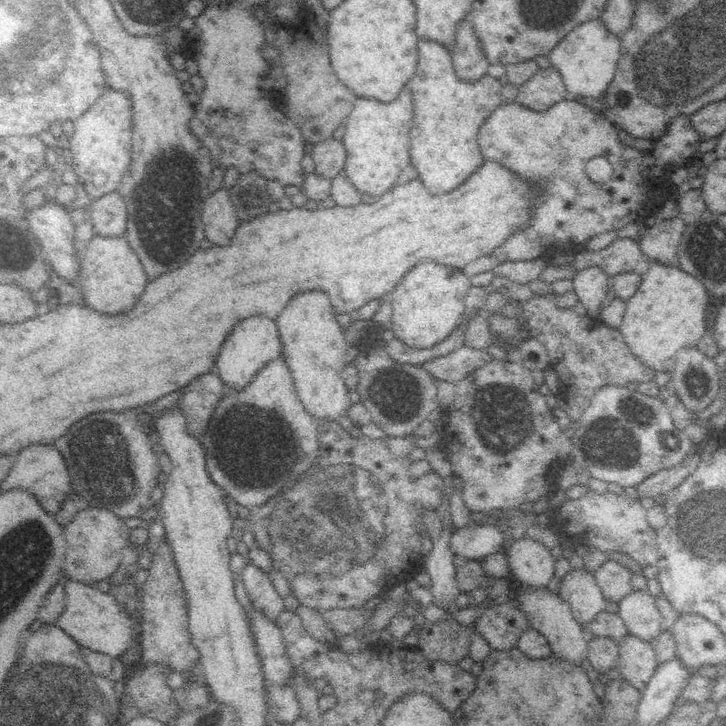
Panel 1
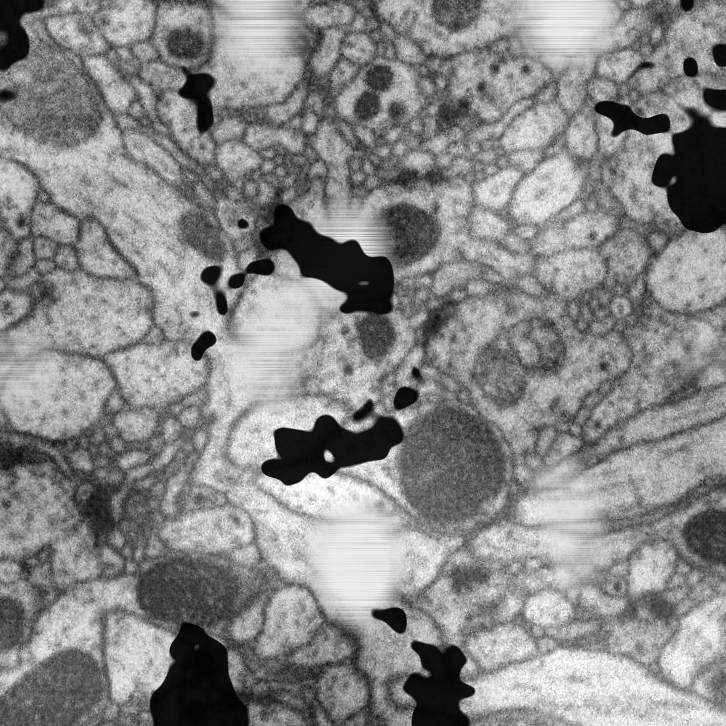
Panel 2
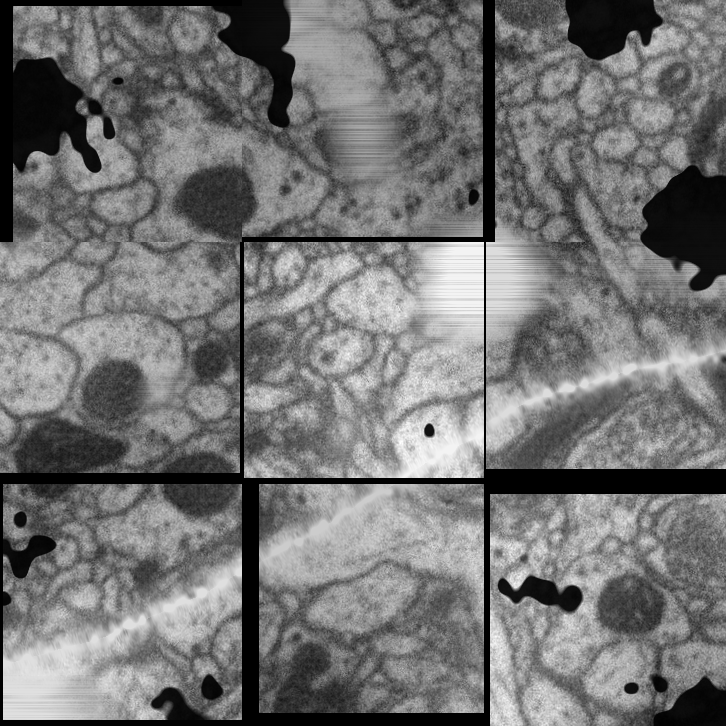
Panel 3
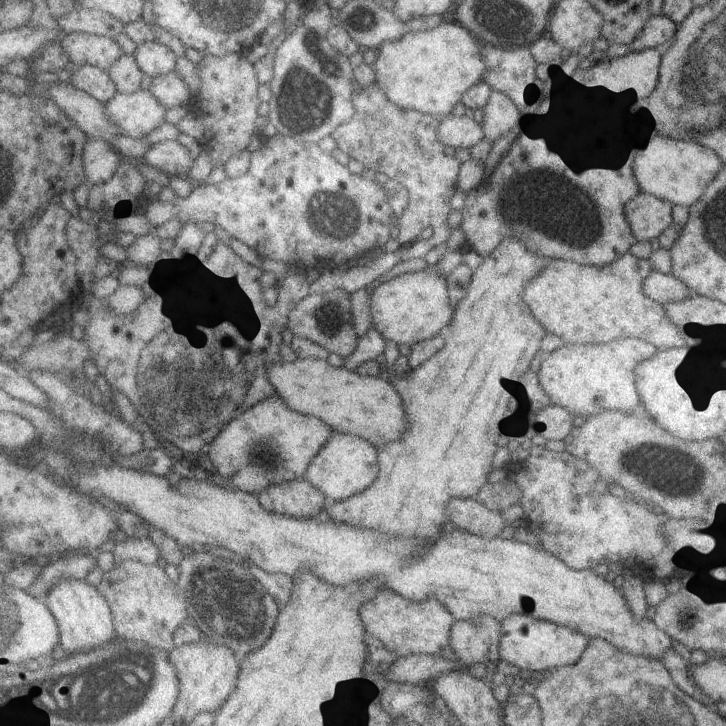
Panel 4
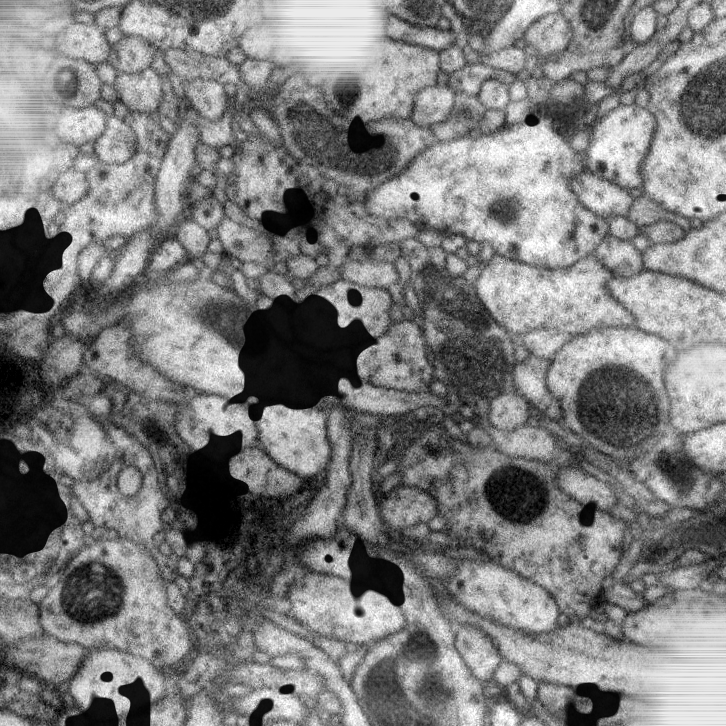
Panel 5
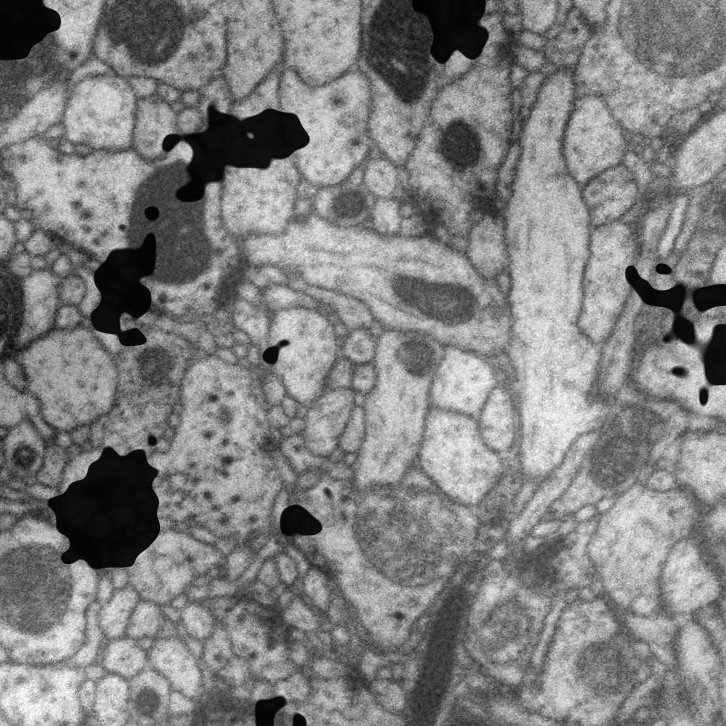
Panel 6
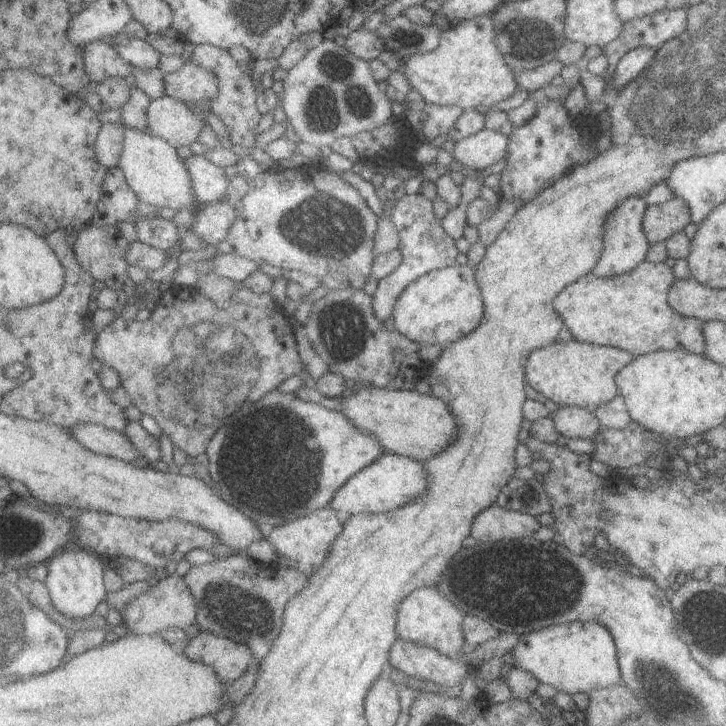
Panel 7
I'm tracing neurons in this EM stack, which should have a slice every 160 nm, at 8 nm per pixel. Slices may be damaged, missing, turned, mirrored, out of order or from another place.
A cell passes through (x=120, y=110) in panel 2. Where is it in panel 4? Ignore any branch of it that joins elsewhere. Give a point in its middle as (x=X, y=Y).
(x=660, y=27)

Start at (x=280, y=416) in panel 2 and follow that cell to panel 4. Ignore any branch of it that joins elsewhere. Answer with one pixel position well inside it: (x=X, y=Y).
(x=370, y=407)

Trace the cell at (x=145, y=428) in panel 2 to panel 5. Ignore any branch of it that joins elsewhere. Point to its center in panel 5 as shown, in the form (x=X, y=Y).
(x=510, y=411)

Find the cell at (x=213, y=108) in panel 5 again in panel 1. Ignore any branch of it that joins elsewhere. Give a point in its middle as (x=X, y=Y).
(x=642, y=616)

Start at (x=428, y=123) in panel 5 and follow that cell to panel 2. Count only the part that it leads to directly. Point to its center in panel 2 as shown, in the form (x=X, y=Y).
(x=233, y=158)

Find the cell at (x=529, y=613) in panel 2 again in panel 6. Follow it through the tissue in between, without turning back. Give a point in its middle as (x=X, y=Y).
(x=628, y=547)

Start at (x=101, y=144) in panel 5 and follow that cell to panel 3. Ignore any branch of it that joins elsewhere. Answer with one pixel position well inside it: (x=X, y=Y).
(x=616, y=142)

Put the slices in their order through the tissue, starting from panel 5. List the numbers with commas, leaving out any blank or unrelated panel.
5, 3, 6, 4, 1, 7, 2

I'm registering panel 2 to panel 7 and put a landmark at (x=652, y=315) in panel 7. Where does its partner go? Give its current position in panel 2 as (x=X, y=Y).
(x=73, y=315)

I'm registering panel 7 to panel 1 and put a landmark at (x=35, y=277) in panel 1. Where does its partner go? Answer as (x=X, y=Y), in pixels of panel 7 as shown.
(x=408, y=698)

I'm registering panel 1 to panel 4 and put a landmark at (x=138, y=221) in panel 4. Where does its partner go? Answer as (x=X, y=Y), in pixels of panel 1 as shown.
(x=475, y=604)

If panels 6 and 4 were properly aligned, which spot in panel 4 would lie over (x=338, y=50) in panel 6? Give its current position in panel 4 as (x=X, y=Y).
(x=674, y=404)

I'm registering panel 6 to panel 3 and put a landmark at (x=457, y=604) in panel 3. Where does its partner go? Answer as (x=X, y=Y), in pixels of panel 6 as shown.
(x=626, y=395)

